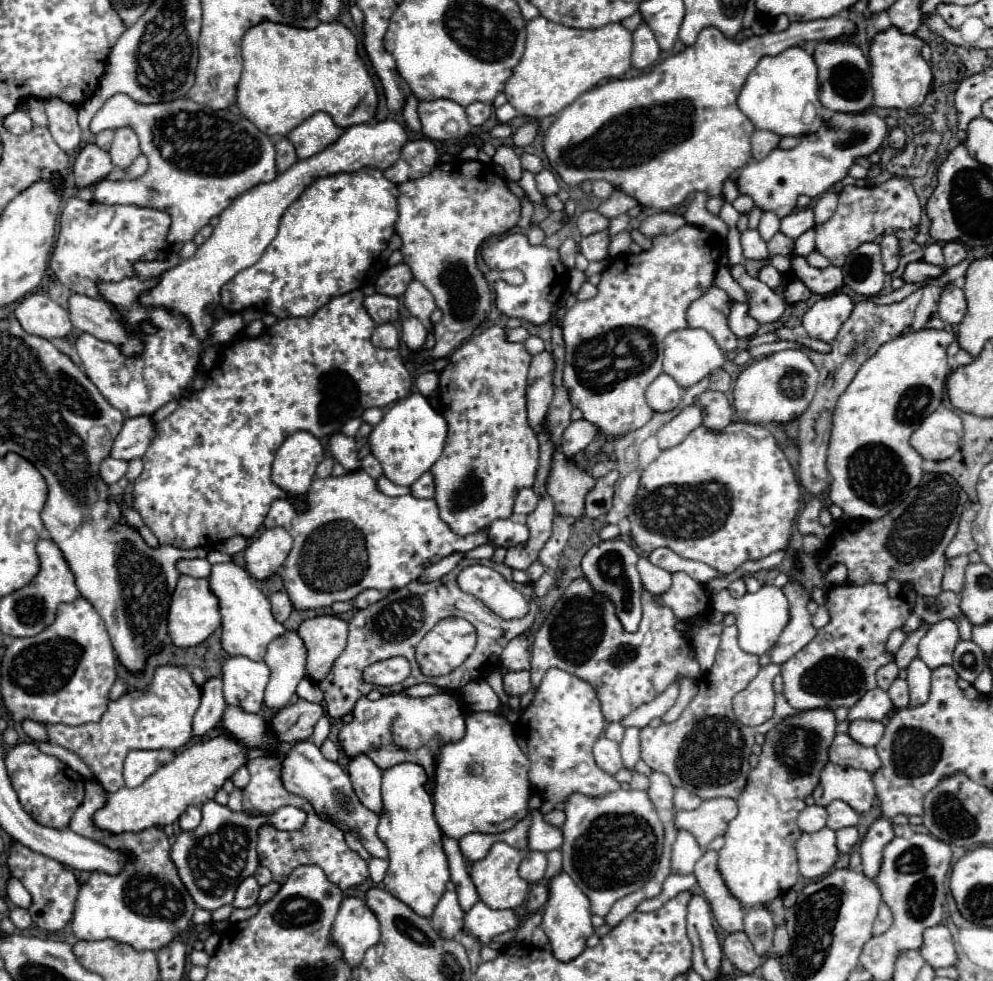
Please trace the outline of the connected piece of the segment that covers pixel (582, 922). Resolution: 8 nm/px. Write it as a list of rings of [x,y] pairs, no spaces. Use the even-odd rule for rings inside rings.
[[[559,873],[557,877],[553,877],[549,881],[549,901],[545,905],[545,913],[543,913],[543,923],[541,929],[545,931],[545,935],[549,937],[551,943],[551,953],[557,961],[573,961],[575,957],[579,957],[585,951],[585,943],[587,939],[595,933],[593,925],[591,925],[591,907],[589,907],[589,899],[585,897],[585,893],[573,883],[573,879],[567,873]]]

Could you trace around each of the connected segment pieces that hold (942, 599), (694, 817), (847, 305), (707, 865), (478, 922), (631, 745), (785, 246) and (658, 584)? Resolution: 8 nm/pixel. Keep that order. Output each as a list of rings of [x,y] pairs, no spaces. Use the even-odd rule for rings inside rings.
[[[941,591],[937,597],[919,597],[905,623],[905,631],[911,633],[911,631],[919,629],[923,623],[935,625],[943,619],[951,619],[957,623],[961,639],[971,639],[973,625],[961,613],[959,603],[961,603],[961,597],[953,591]]]
[[[729,797],[707,799],[707,801],[703,801],[697,809],[693,809],[693,811],[677,811],[677,813],[675,813],[675,827],[677,827],[677,829],[689,829],[689,831],[697,837],[697,843],[699,843],[703,849],[707,849],[707,845],[709,845],[715,837],[719,837],[719,835],[725,833],[729,821],[731,821],[735,815],[737,815],[737,803],[735,803],[735,799],[729,799]]]
[[[833,293],[821,297],[809,311],[803,315],[803,327],[809,337],[821,341],[833,341],[839,327],[847,321],[853,311],[853,303],[845,293]]]
[[[707,851],[695,865],[693,875],[697,877],[703,897],[711,903],[711,911],[725,933],[743,931],[745,909],[729,893],[721,873],[717,871],[717,851]]]
[[[479,901],[469,913],[465,913],[465,929],[473,937],[477,937],[481,943],[491,943],[497,935],[517,929],[521,921],[511,909],[505,911],[493,911],[483,901]]]
[[[629,727],[625,731],[623,741],[621,741],[621,757],[623,757],[623,765],[627,769],[633,769],[635,763],[639,761],[639,753],[641,753],[641,749],[639,749],[639,731],[641,731],[639,727]]]
[[[777,233],[777,235],[767,243],[767,247],[769,247],[769,259],[771,259],[773,255],[789,255],[789,253],[793,251],[793,239],[789,239],[789,237],[783,235],[783,233]]]
[[[641,557],[637,567],[639,567],[639,575],[641,575],[645,591],[649,591],[653,595],[659,595],[665,589],[669,589],[669,585],[671,585],[671,573],[669,571],[653,565],[647,557]]]

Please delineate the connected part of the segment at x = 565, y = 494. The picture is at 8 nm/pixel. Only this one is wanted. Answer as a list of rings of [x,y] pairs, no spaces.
[[[561,451],[553,455],[553,469],[547,479],[547,493],[555,501],[555,511],[559,515],[583,517],[585,513],[585,497],[593,489],[595,479],[581,471],[577,465],[569,463]]]

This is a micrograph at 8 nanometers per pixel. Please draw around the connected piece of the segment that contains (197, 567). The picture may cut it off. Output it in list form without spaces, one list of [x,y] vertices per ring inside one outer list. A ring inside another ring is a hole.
[[[183,559],[177,563],[177,569],[191,577],[209,577],[211,575],[211,563],[207,559]]]

